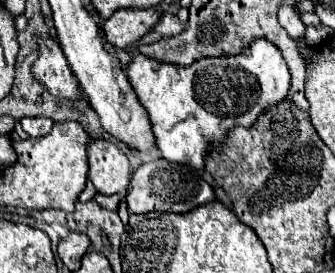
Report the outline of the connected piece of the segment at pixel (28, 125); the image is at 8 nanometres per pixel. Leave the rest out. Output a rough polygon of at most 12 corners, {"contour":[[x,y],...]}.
{"contour":[[24,117],[20,125],[30,137],[44,137],[54,121]]}

